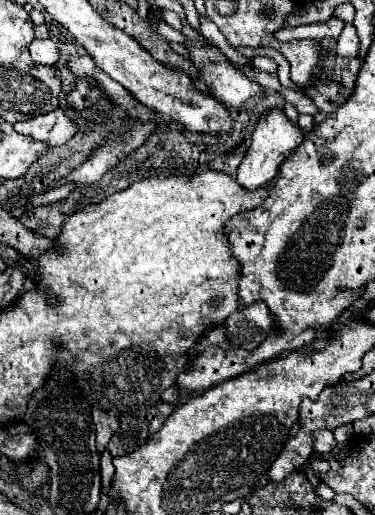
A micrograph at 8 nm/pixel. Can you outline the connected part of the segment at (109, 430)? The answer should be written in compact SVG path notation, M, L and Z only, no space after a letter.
M101 410L93 412L93 420L95 420L95 428L97 428L97 452L101 454L105 450L105 446L107 446L107 442L111 440L111 436L119 430L117 428L119 422L115 418L109 418Z

